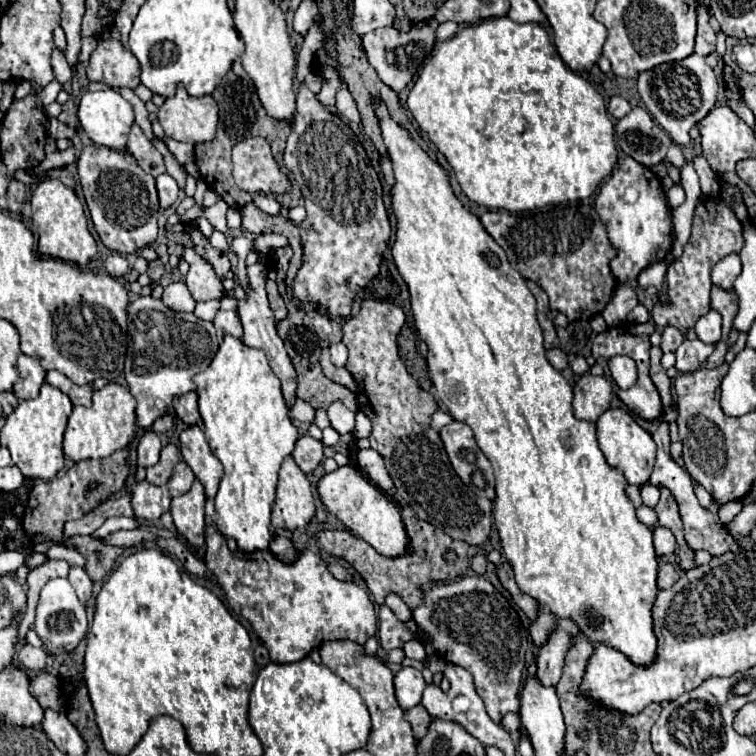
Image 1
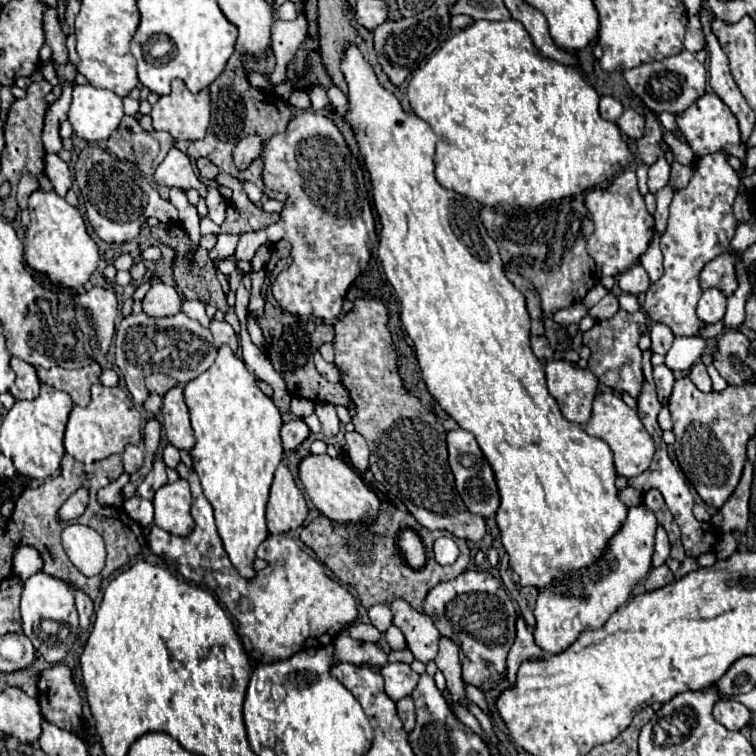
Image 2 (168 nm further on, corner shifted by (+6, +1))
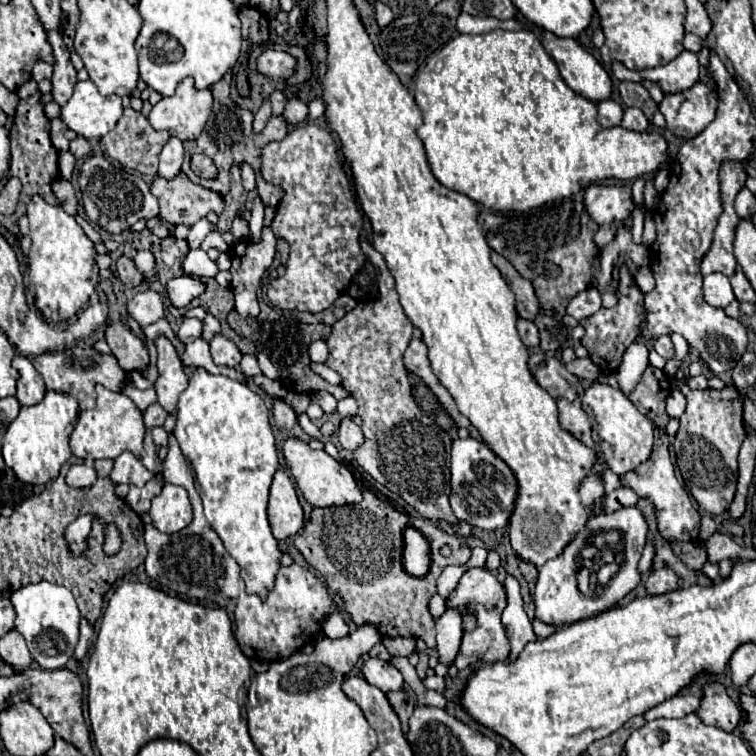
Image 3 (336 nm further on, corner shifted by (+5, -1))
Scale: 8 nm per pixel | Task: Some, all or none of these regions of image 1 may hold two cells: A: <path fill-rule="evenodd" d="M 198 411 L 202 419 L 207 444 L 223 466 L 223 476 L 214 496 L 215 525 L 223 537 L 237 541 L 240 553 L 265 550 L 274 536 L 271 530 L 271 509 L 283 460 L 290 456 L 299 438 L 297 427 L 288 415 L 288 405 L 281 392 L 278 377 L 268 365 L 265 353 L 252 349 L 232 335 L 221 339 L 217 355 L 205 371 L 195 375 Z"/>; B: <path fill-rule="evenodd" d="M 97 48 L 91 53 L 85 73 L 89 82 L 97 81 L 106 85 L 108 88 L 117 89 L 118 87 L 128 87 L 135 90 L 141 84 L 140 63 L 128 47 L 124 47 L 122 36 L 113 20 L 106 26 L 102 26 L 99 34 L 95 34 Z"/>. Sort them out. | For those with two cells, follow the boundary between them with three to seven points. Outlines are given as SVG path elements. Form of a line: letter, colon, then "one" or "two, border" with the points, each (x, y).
A: one
B: one

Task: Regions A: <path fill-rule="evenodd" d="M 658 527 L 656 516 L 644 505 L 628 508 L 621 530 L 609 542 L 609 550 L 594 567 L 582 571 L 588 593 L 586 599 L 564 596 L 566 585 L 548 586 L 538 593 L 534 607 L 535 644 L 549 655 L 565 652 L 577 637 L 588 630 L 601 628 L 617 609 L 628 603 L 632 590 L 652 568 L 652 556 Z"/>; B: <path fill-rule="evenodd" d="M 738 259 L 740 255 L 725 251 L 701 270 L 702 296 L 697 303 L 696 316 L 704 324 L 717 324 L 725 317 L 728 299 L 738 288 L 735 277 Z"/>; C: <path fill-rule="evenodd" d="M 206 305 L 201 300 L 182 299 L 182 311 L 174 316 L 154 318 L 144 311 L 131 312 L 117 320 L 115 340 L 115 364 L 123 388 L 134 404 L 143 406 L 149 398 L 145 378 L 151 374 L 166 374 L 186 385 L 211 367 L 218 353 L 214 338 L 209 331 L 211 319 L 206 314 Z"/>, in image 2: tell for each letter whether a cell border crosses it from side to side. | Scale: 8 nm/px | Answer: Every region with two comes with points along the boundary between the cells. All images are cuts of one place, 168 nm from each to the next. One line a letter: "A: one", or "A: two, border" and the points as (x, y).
A: one
B: two, border (702, 291), (708, 287), (717, 287), (727, 299)
C: two, border (181, 311), (197, 319), (207, 327)

